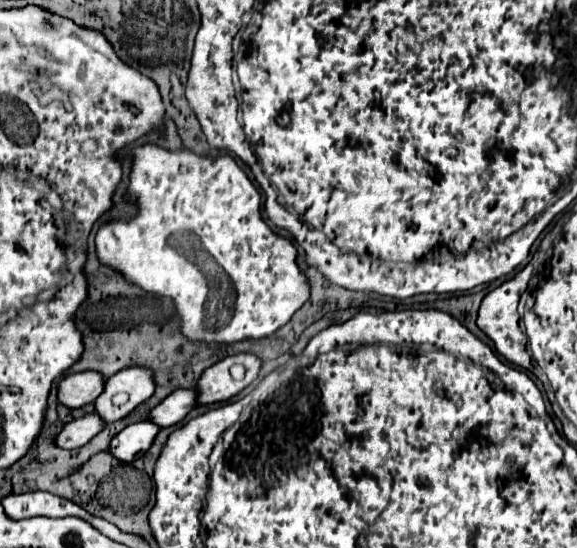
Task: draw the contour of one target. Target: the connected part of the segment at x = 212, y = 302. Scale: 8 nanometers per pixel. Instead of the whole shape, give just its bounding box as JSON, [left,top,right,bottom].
[96,145,310,343]

